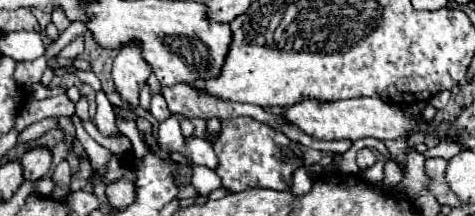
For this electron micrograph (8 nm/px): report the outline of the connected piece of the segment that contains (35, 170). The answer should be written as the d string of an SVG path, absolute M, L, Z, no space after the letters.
M37 146L37 148L27 150L23 154L23 158L21 158L21 166L23 166L25 178L27 180L39 180L39 178L43 178L49 172L51 162L53 162L51 148Z

